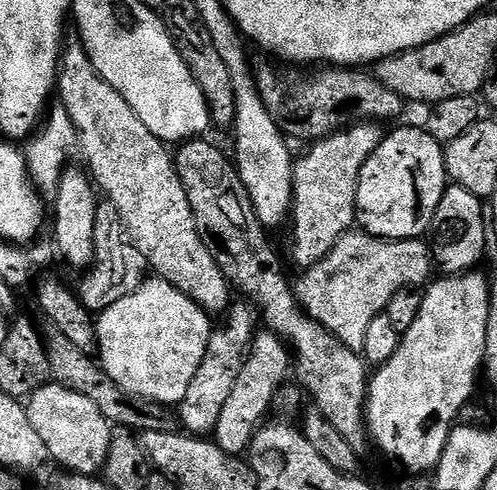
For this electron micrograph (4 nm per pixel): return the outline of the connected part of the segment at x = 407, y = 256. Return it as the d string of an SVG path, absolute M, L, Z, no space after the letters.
M349 231L345 233L344 237L338 242L338 244L336 244L335 247L333 247L333 249L331 249L331 251L329 251L329 253L327 253L319 263L317 263L317 265L311 266L311 268L309 268L305 273L308 274L301 279L300 285L298 281L298 296L300 304L304 306L308 316L314 318L315 321L323 327L323 329L330 331L346 347L360 351L364 348L367 328L370 323L374 322L376 316L383 314L385 310L387 310L390 299L394 296L394 294L409 287L423 286L425 282L433 276L431 273L434 273L434 266L432 264L432 254L429 246L425 244L423 240L413 239L411 241L383 241L381 237L372 237L369 233L363 231Z

